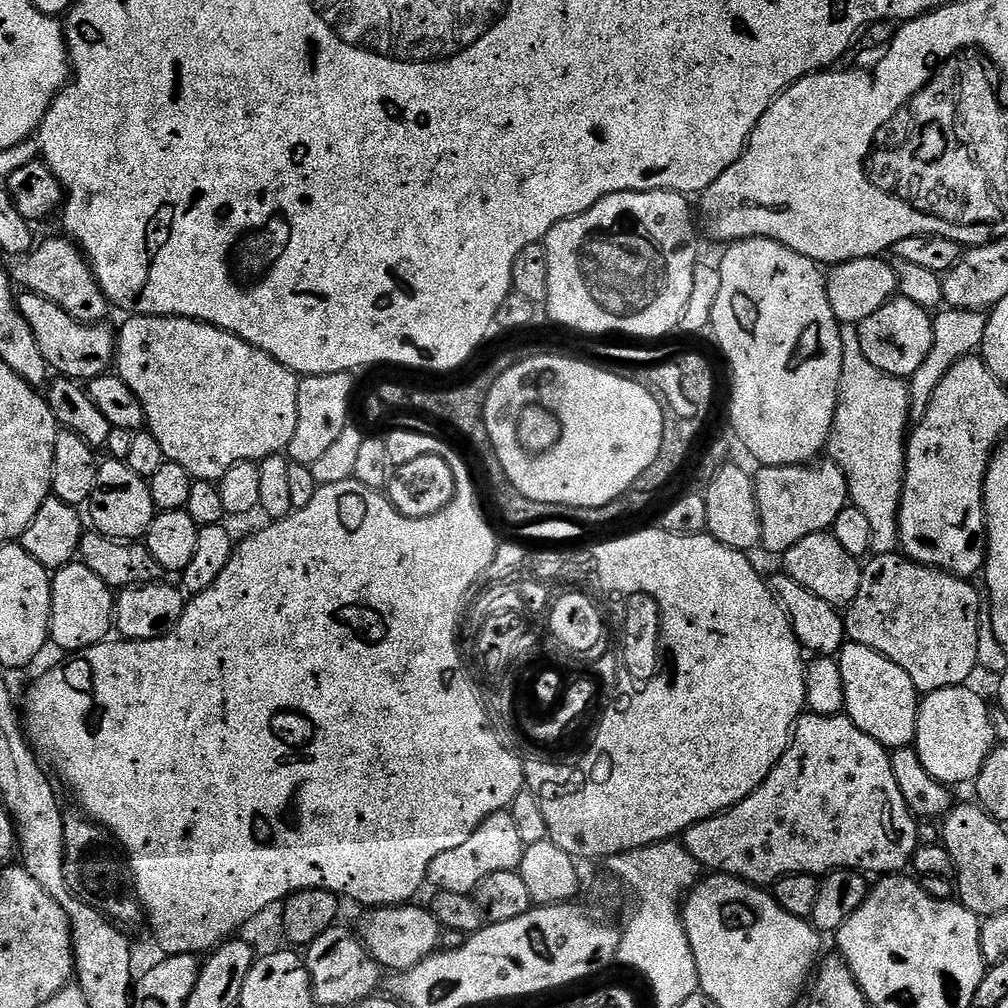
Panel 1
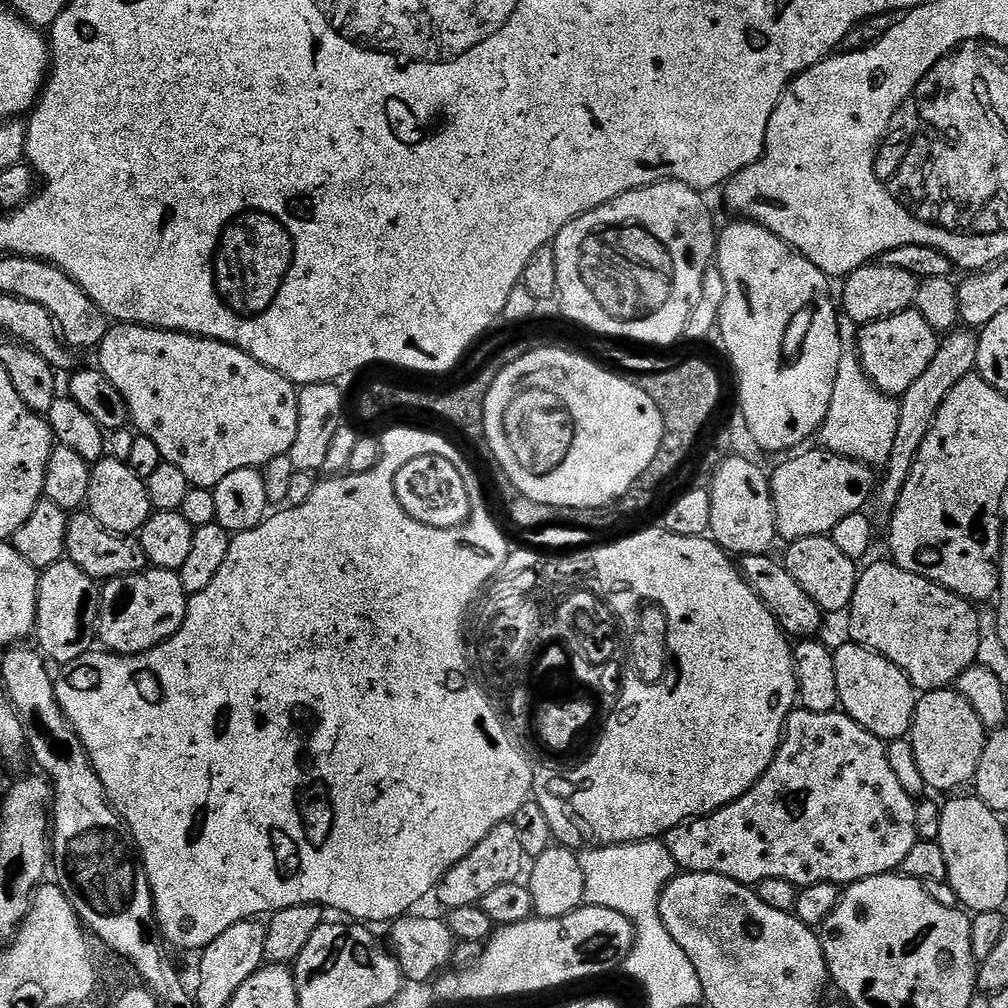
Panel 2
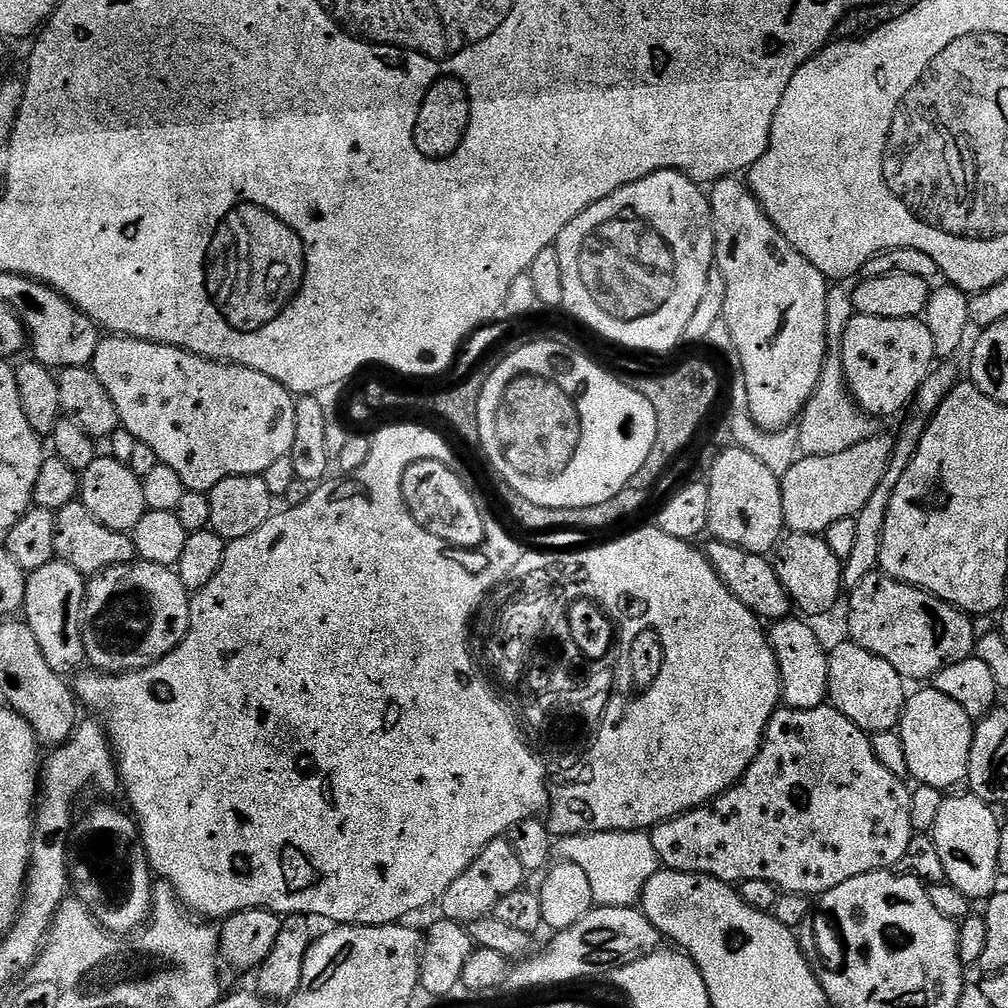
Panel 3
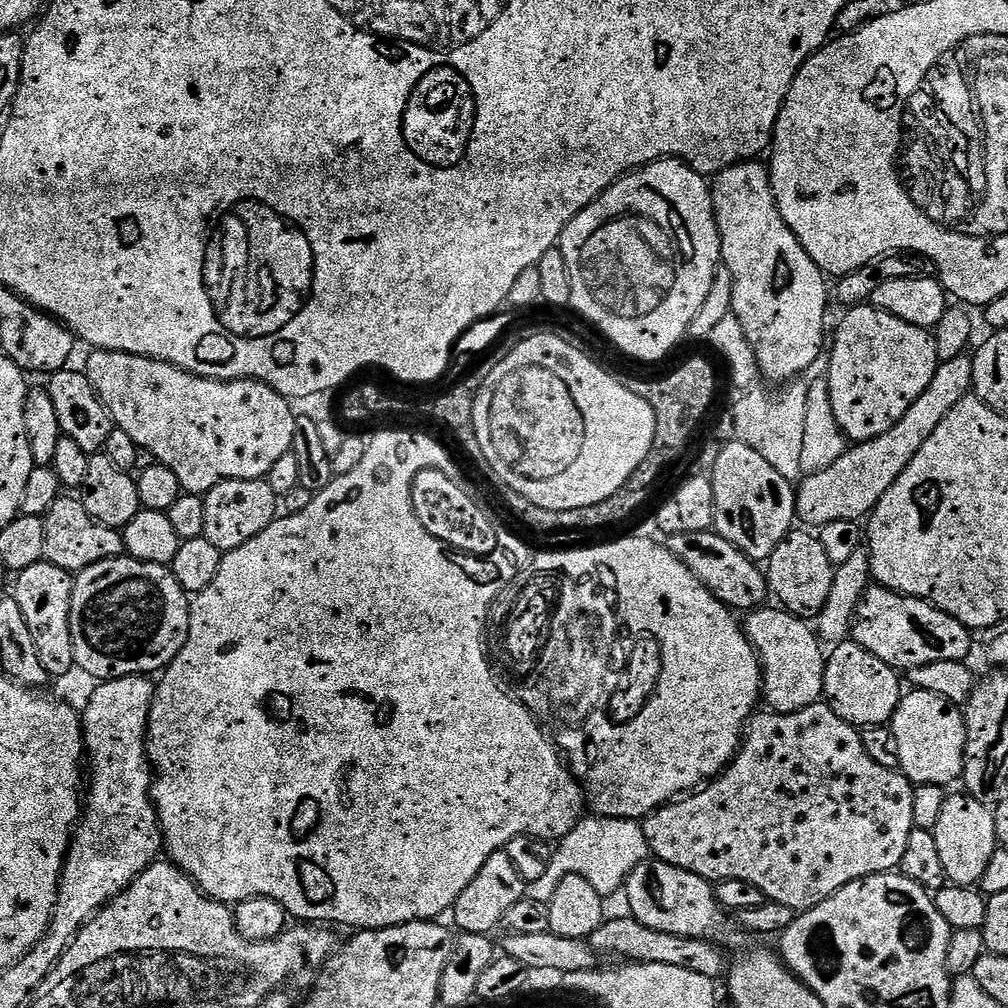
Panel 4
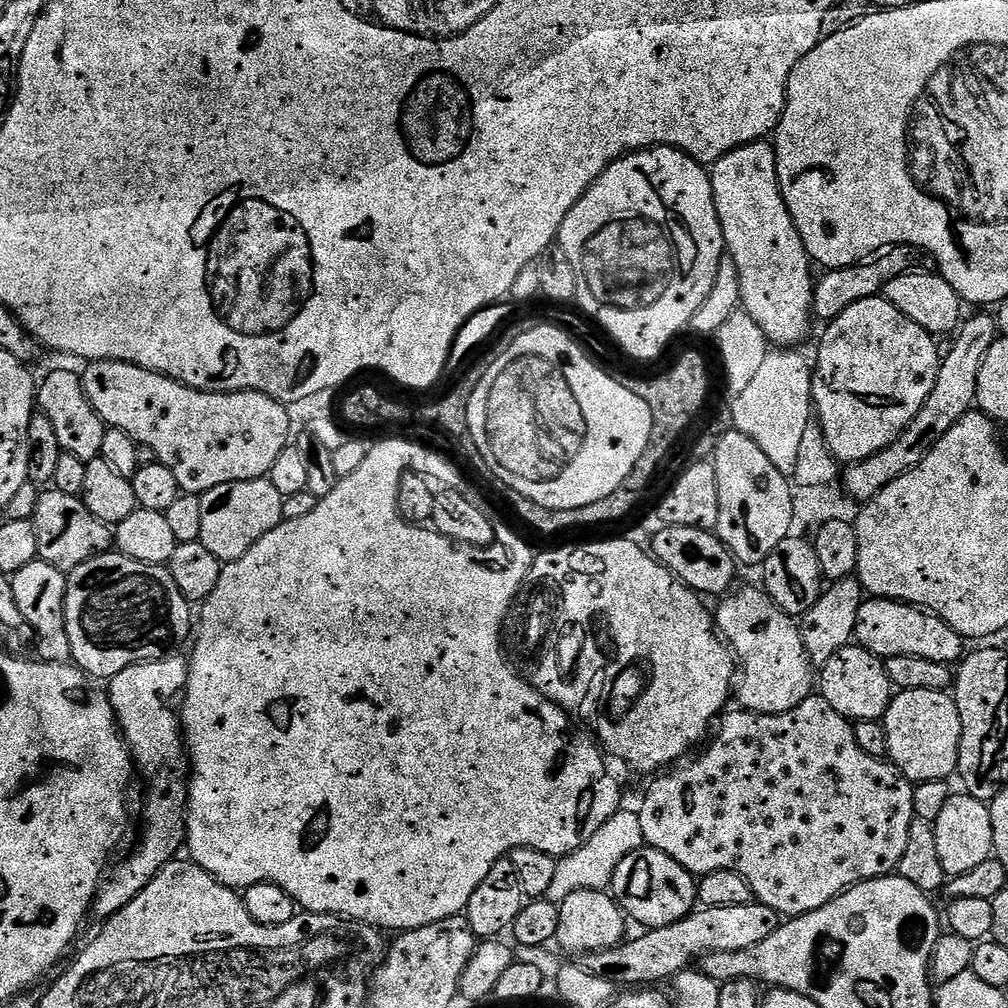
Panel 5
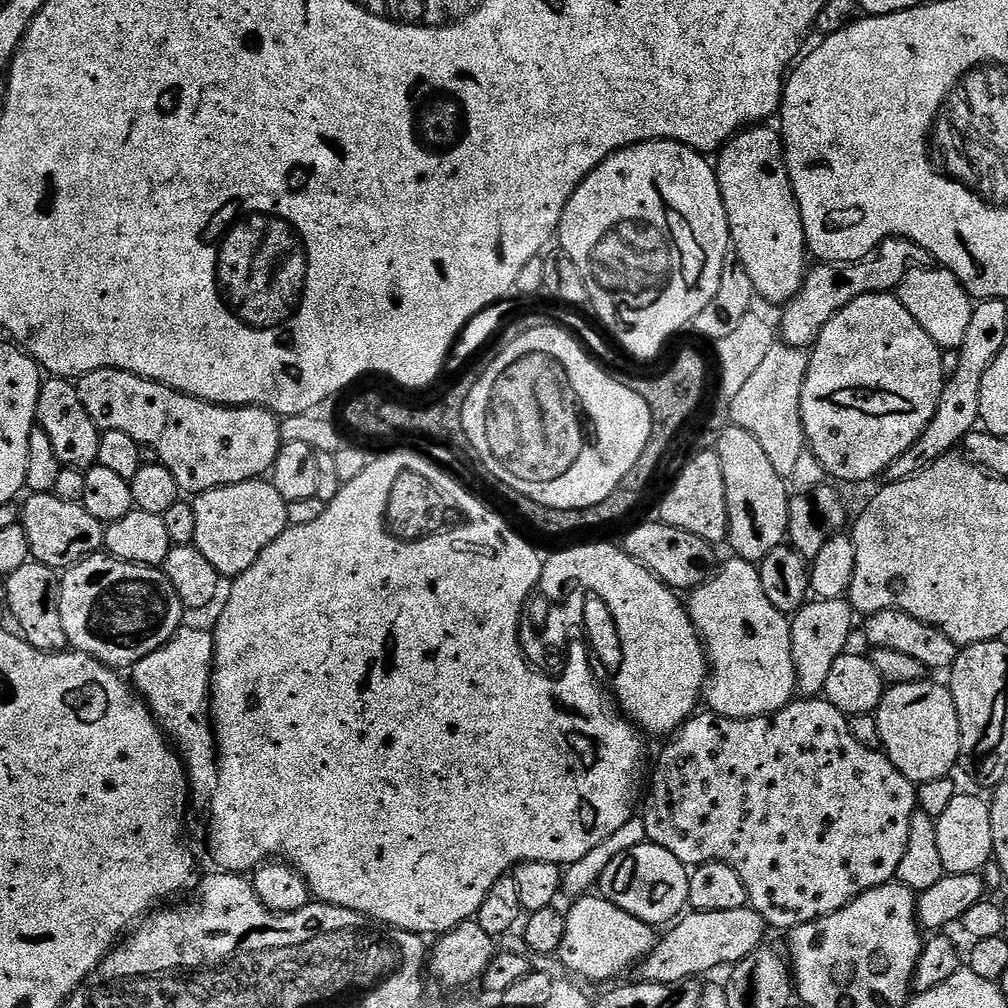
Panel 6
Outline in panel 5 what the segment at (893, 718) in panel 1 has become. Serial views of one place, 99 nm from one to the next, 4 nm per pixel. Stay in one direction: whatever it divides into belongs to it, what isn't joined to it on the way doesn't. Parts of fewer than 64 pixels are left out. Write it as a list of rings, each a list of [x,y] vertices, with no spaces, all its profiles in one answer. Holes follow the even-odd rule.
[[[853,642],[838,650],[838,654],[834,654],[834,658],[830,658],[830,662],[826,662],[819,669],[818,692],[826,702],[830,702],[830,706],[834,706],[834,710],[838,710],[838,714],[842,714],[850,722],[883,721],[894,695],[894,687],[885,661]]]

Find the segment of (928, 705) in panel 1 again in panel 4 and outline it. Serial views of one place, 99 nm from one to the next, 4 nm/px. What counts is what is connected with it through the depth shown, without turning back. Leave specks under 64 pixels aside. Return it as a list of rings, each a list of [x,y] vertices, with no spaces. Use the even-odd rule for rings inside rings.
[[[919,690],[909,691],[901,699],[898,710],[892,715],[890,727],[898,742],[899,771],[913,785],[946,784],[964,775],[966,750],[966,722],[961,705],[948,701],[940,694]]]

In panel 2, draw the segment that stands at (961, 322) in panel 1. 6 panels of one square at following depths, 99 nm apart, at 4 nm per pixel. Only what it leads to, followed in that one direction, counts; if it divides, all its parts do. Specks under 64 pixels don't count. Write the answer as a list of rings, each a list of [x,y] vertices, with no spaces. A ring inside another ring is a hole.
[[[950,331],[940,340],[940,348],[934,354],[934,362],[930,362],[922,378],[918,378],[918,382],[914,382],[914,386],[910,386],[910,390],[906,390],[903,396],[899,397],[898,430],[894,434],[894,446],[883,469],[884,481],[881,484],[879,481],[875,485],[870,501],[871,507],[876,507],[876,512],[880,516],[887,517],[896,509],[896,503],[902,494],[902,486],[914,466],[922,442],[926,442],[926,434],[930,434],[930,426],[934,426],[934,418],[942,402],[946,402],[946,394],[950,394],[950,390],[954,390],[954,386],[958,386],[962,378],[976,372],[978,339],[971,331],[960,331]]]

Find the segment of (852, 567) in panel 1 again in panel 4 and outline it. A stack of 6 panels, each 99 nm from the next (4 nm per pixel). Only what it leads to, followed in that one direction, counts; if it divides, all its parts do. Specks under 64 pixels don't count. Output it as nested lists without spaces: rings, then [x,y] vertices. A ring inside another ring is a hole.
[[[793,530],[782,538],[766,562],[769,591],[779,599],[779,607],[796,616],[815,618],[820,615],[826,598],[830,598],[830,586],[834,586],[836,569],[832,564],[819,535]]]

